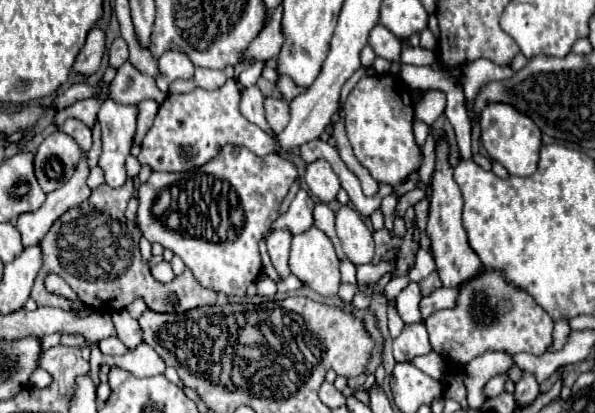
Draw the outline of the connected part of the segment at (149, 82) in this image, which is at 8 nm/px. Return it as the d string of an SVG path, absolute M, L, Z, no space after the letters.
M124 62L122 68L118 68L116 78L110 84L110 94L108 94L108 98L122 104L138 104L148 98L162 104L166 96L168 92L162 92L156 86L156 78L140 74L130 62Z

